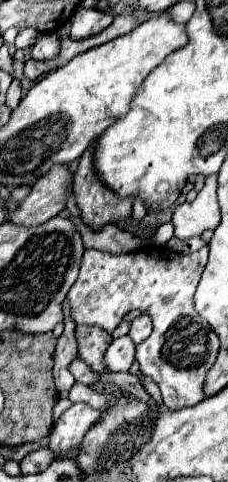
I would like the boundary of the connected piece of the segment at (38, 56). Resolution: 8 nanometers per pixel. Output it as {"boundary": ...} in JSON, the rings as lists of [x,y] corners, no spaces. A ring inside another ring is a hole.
{"boundary":[[[54,32],[42,34],[38,38],[38,42],[32,46],[32,58],[34,60],[50,60],[50,58],[58,56],[58,52],[60,52],[60,42],[58,42]]]}

